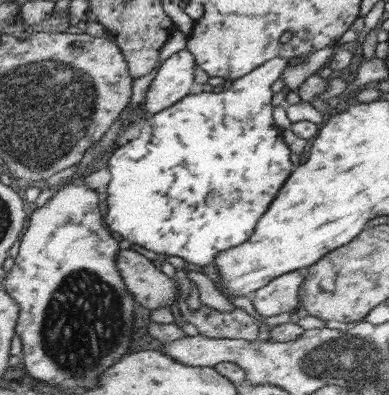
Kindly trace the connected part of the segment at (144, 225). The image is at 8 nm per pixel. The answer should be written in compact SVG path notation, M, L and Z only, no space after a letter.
M277 57L267 61L252 73L233 80L227 90L223 90L220 93L204 93L198 90L188 97L184 97L182 101L167 107L164 111L150 116L140 130L140 135L131 139L127 144L118 147L108 159L108 168L111 171L112 179L106 189L106 202L109 208L106 216L106 225L109 225L116 235L130 243L136 243L150 251L162 253L166 256L180 256L195 268L202 265L212 265L212 263L215 263L217 255L221 255L223 251L238 247L249 241L249 238L255 232L256 225L264 217L264 213L270 209L270 203L276 199L278 191L282 189L282 185L288 181L292 171L295 170L294 163L290 159L292 157L292 149L286 145L286 141L282 137L282 131L278 129L276 119L272 115L274 113L272 106L272 97L274 97L273 85L281 79L282 72L288 65L290 65L290 59Z

